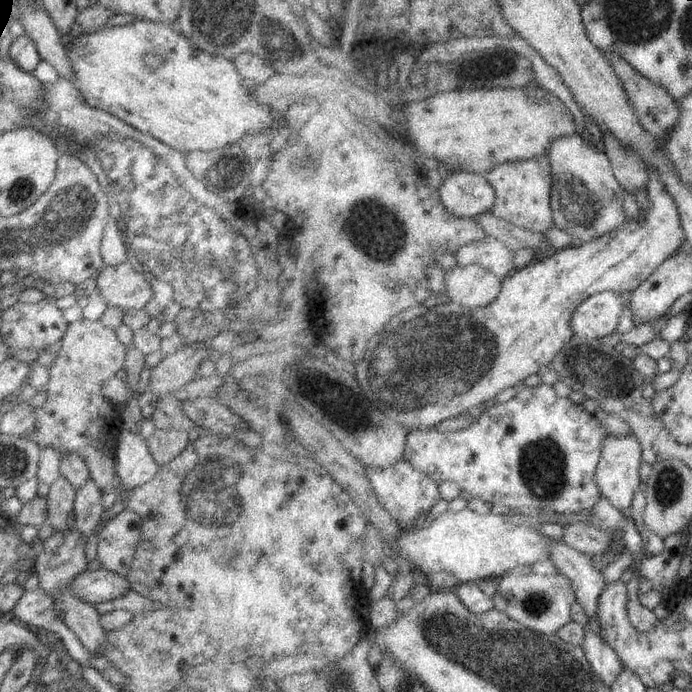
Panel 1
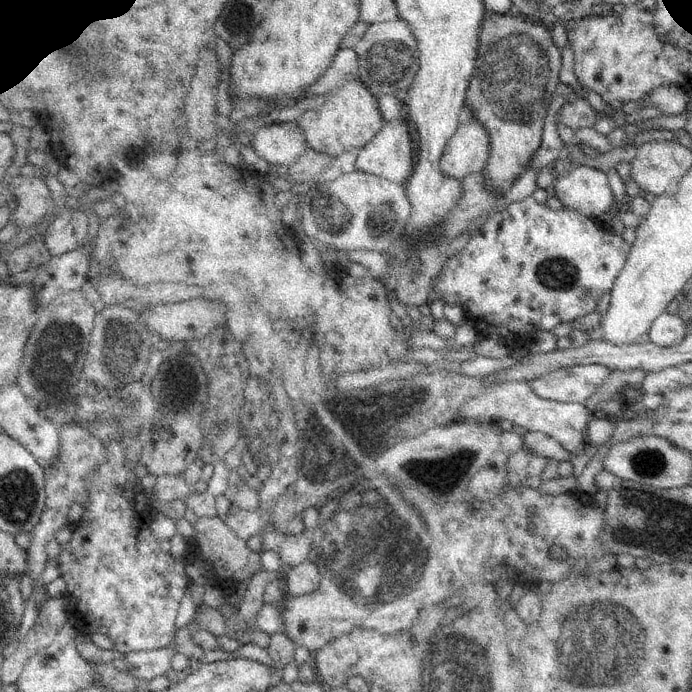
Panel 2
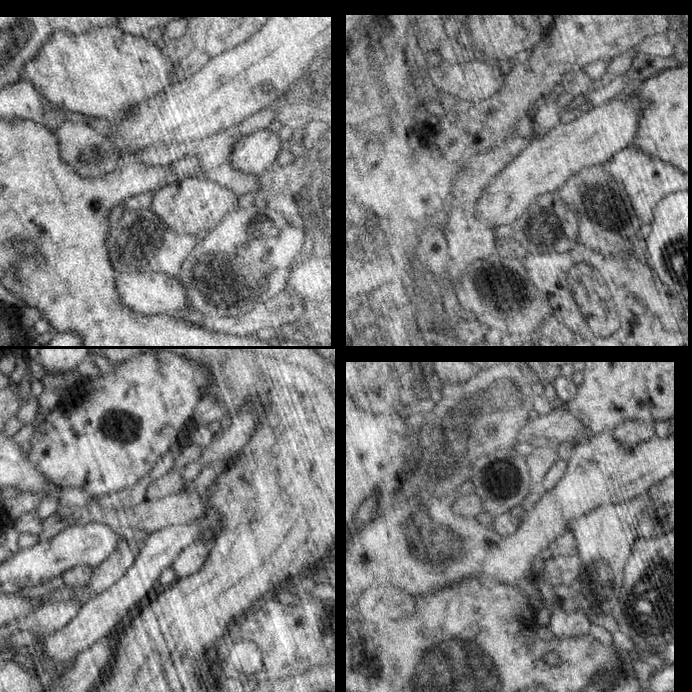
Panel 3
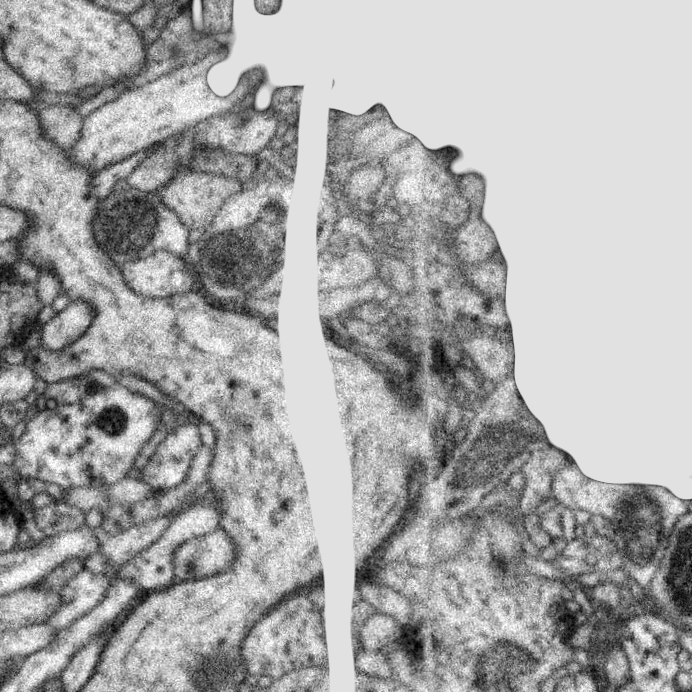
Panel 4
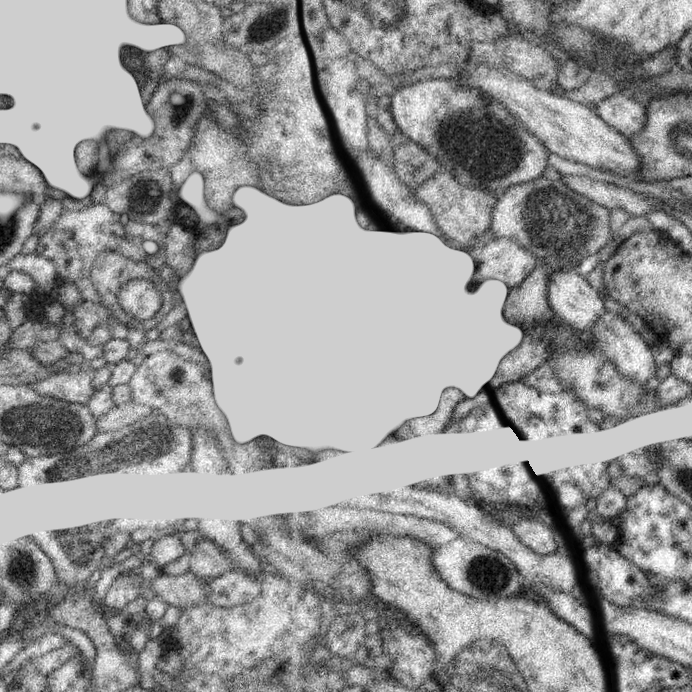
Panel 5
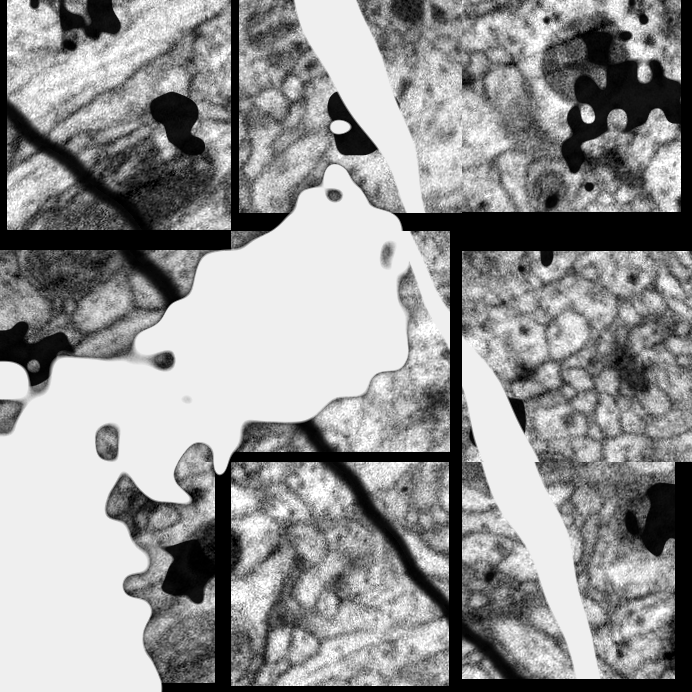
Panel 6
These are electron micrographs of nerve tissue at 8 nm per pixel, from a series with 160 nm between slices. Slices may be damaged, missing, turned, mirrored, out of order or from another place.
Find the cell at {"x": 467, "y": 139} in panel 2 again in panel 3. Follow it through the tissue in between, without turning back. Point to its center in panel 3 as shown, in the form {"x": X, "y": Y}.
{"x": 151, "y": 294}

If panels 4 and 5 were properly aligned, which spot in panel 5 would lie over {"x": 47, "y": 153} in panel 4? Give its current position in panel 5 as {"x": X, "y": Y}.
{"x": 620, "y": 139}

